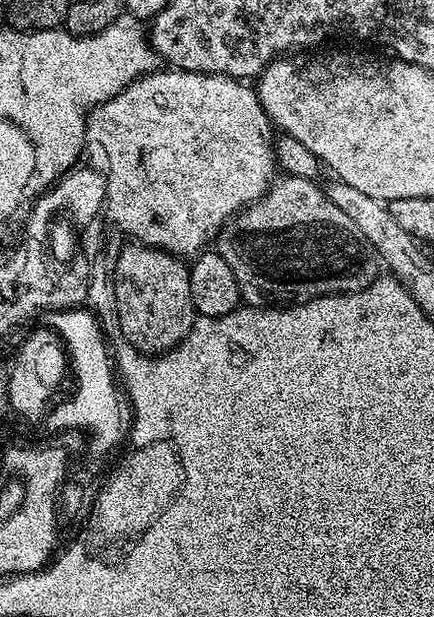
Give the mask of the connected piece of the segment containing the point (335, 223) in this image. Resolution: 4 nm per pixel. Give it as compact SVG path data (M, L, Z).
M280 175L272 180L267 193L242 212L231 217L213 241L214 251L229 262L240 289L255 306L290 306L304 304L319 296L336 292L356 292L367 288L377 275L377 256L370 244L353 226L353 221L327 197L315 180L300 176Z

